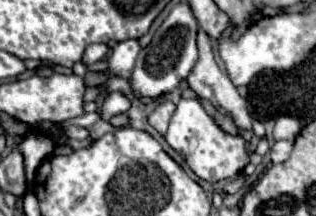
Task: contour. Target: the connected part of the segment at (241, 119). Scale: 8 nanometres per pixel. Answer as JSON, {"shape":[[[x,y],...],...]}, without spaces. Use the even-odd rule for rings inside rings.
{"shape":[[[199,30],[199,60],[197,66],[187,76],[189,88],[195,90],[201,98],[209,100],[221,114],[233,118],[239,130],[251,130],[251,116],[247,112],[247,100],[237,94],[237,88],[225,72],[219,70],[211,50],[211,38]]]}

